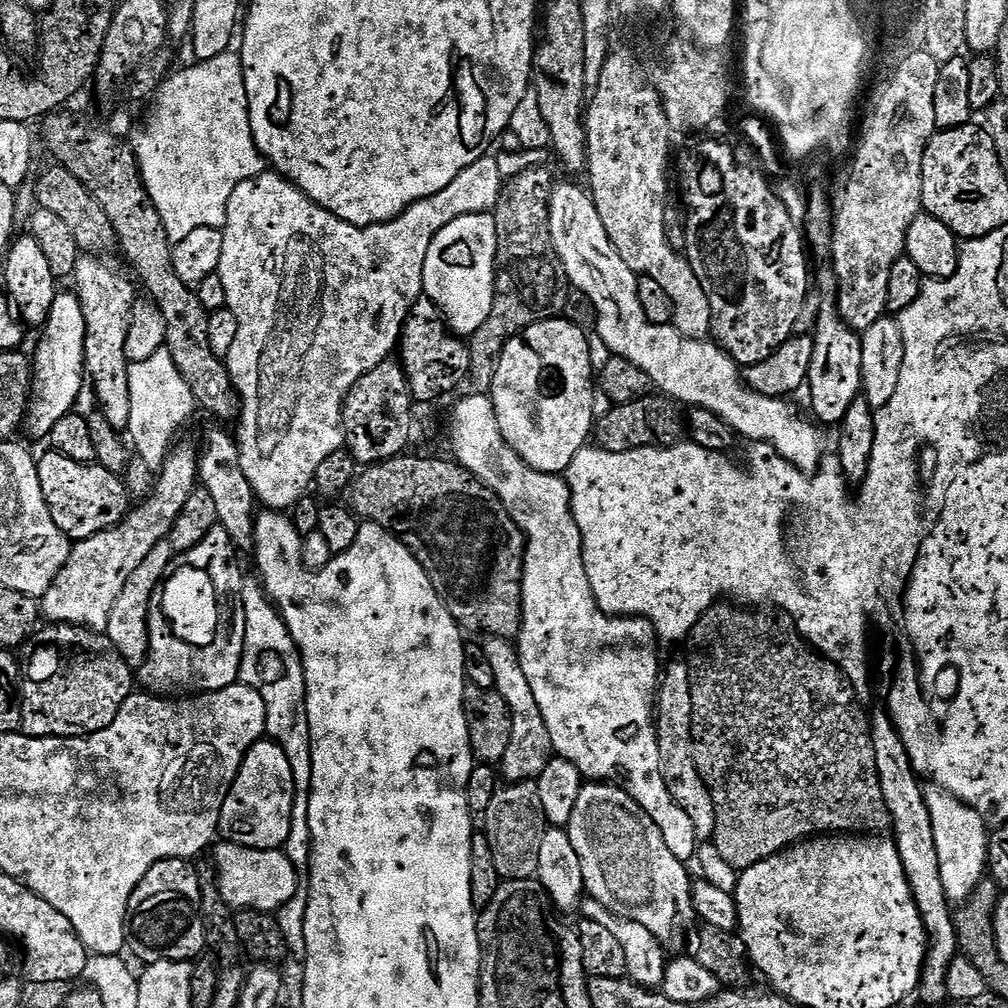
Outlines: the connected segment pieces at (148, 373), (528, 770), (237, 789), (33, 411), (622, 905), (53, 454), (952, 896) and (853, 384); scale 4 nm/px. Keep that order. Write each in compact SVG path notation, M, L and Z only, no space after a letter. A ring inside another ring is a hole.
M167 347L150 354L150 358L146 358L146 362L129 363L128 373L130 374L130 422L126 432L128 436L132 435L130 444L135 455L136 452L140 455L141 462L148 468L159 470L163 468L164 459L177 443L176 435L179 434L180 427L191 418L192 411L197 411L198 405L192 397L192 388L186 382L186 378L182 378L182 374L178 374L178 366L174 366L174 358L170 358Z
M489 636L483 641L483 646L486 658L490 658L490 666L496 675L495 689L502 694L502 698L506 698L506 706L510 706L512 715L510 746L506 746L502 761L503 779L508 782L535 781L542 774L542 770L546 770L548 761L554 756L550 730L546 730L546 718L542 718L542 710L538 710L538 701L534 699L530 682L522 671L517 645L512 640L503 640L501 636Z
M261 738L257 744L250 746L226 794L220 815L223 839L230 844L258 850L283 849L286 838L290 838L295 797L294 770L290 770L286 750L271 738Z
M61 291L54 298L48 320L42 325L40 341L36 344L36 356L31 357L31 399L28 401L26 431L34 439L51 437L58 418L77 407L76 399L86 388L84 371L84 339L86 318L82 314L79 296L71 291Z
M611 782L581 783L578 803L574 806L574 814L570 814L566 831L570 846L574 846L578 853L578 862L582 862L585 893L595 903L625 920L642 922L642 926L646 926L646 930L650 930L665 949L685 947L686 937L693 931L692 923L698 920L696 901L692 899L693 877L688 877L685 861L670 854L662 830L654 826L654 818L634 802L630 793Z
M48 450L44 457L36 460L38 470L38 482L42 482L42 494L46 498L46 506L62 534L66 534L69 540L85 540L94 534L98 534L107 528L113 528L120 524L130 511L128 504L128 488L123 484L121 477L110 470L106 470L100 463L83 464L74 462L74 458L66 458L61 452Z
M932 786L925 791L926 806L930 810L930 822L934 822L934 846L938 850L938 870L942 870L942 886L946 886L949 901L963 902L970 898L970 894L978 886L980 880L985 879L988 867L988 839L989 825L969 804L962 803L942 788Z
M825 270L820 276L818 288L823 292L821 310L817 316L815 331L811 337L814 342L814 356L810 358L806 393L812 399L811 415L821 425L839 426L846 418L846 410L861 393L862 382L862 346L860 336L853 332L836 308L836 278L831 271Z

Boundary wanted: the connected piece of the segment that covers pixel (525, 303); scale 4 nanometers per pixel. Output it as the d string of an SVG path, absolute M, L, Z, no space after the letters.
M528 168L505 183L494 209L496 217L496 233L498 234L498 250L496 251L496 297L490 310L490 318L478 326L478 330L467 341L470 350L470 384L480 394L491 393L494 374L498 374L498 362L506 342L512 336L525 330L540 320L559 317L568 304L570 285L568 275L554 250L554 242L550 238L550 198L554 187L554 179L544 168Z

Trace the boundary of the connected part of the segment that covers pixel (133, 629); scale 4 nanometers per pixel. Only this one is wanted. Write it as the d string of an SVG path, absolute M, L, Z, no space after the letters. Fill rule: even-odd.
M168 539L158 542L154 550L150 550L142 566L130 574L126 586L122 586L122 594L118 594L118 602L114 602L114 610L110 610L110 618L106 635L110 642L120 651L120 657L133 666L139 666L148 658L148 615L150 602L154 599L158 589L163 585L174 563L174 553Z

